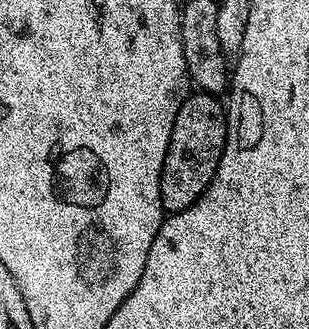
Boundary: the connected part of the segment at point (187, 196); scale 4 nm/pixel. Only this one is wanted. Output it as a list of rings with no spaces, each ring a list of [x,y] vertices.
[[[194,90],[181,101],[172,126],[172,138],[160,174],[162,211],[189,213],[191,206],[206,193],[220,166],[226,145],[226,110],[217,95]]]

